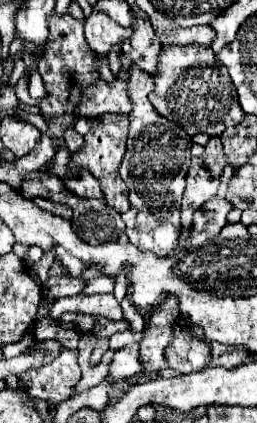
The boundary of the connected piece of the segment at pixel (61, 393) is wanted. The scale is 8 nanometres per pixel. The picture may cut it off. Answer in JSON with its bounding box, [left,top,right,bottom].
[18,349,80,405]

